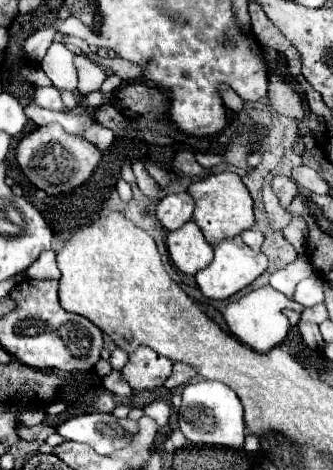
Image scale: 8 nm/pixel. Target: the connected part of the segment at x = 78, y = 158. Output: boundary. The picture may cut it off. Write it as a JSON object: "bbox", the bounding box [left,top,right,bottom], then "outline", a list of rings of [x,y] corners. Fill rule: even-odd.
{"bbox":[16,125,102,195],"outline":[[[48,125],[44,129],[38,129],[36,133],[28,135],[28,141],[20,141],[16,147],[16,161],[24,175],[42,191],[50,195],[70,193],[72,189],[80,187],[88,181],[94,167],[98,165],[102,153],[88,141],[76,137],[76,135],[64,133],[60,125]],[[52,145],[60,145],[62,149],[48,149]]]}

